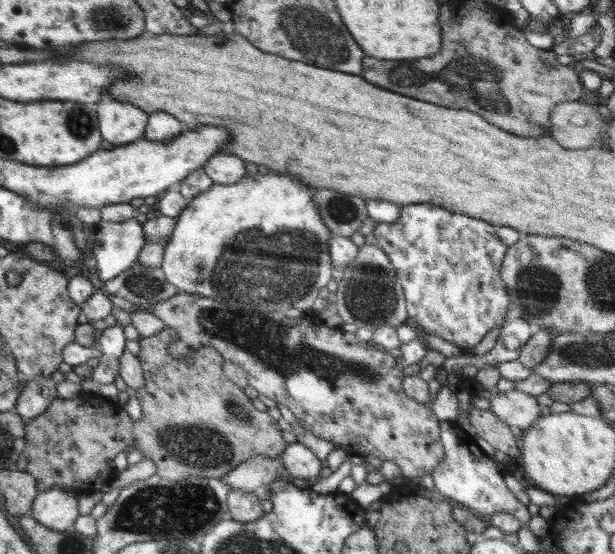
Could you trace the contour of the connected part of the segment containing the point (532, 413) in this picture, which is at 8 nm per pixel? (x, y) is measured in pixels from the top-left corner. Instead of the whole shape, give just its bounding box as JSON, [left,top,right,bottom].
[489,389,541,430]

